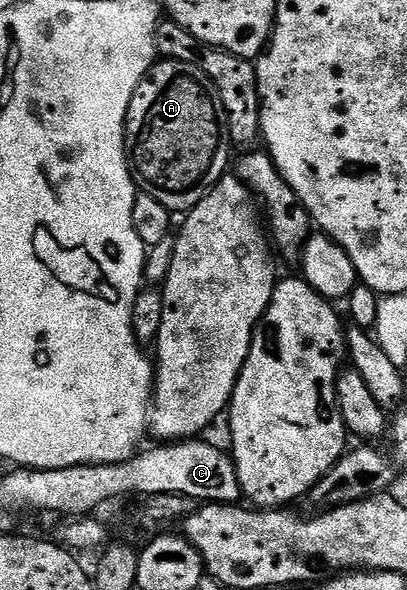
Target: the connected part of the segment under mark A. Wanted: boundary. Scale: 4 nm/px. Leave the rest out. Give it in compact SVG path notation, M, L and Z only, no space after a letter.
M175 59L155 62L154 66L150 68L150 72L140 81L140 85L128 105L128 113L126 114L126 157L130 161L130 175L134 178L135 188L138 191L148 193L148 197L156 197L156 201L160 201L160 205L164 205L171 213L178 213L178 211L182 211L181 213L189 212L190 208L196 206L203 195L211 187L215 187L219 179L227 174L229 167L226 166L229 163L231 166L232 163L230 151L232 152L232 144L226 134L226 114L222 108L220 97L216 93L216 89L209 77L196 65L188 65Z

